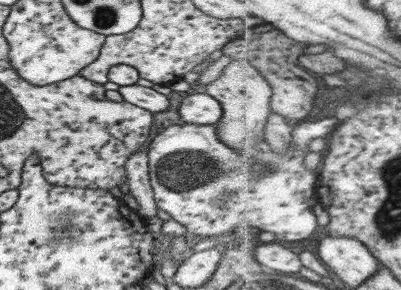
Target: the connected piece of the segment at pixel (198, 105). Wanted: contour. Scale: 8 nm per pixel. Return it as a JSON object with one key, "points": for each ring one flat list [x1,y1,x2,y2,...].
{"points":[[208,94,189,95,182,100,178,113,186,124,213,125,222,118,223,109,217,99]]}

